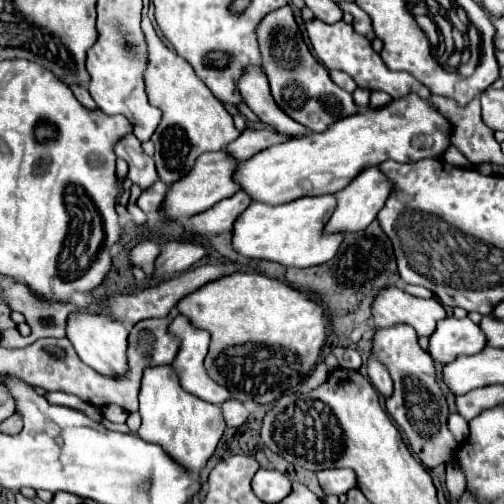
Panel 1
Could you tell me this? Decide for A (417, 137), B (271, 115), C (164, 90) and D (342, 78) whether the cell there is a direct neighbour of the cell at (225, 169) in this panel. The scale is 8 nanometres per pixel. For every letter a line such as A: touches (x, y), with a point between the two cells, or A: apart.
A: touches (234, 178)
B: apart
C: touches (194, 164)
D: apart

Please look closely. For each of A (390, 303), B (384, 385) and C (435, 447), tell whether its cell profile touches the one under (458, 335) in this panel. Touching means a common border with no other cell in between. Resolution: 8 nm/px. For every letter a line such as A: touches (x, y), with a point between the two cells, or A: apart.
A: touches (436, 326)
B: apart
C: touches (431, 356)

